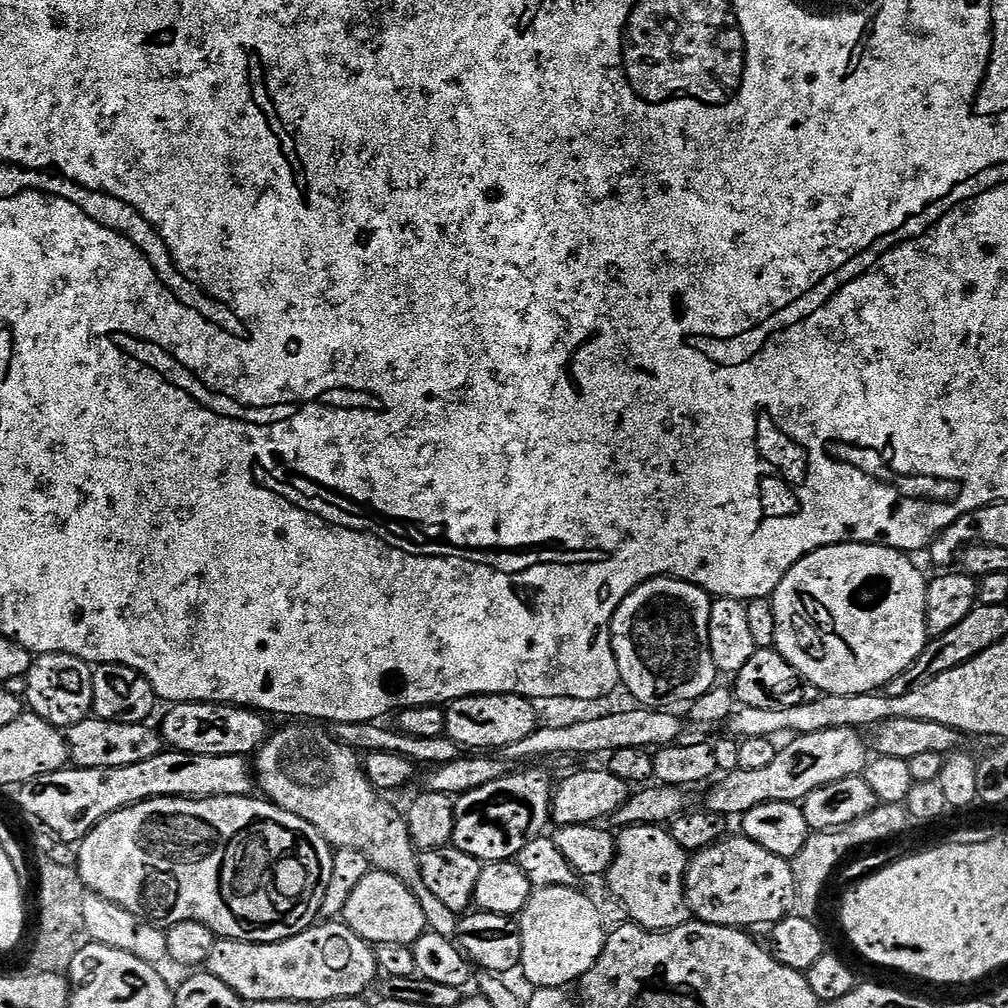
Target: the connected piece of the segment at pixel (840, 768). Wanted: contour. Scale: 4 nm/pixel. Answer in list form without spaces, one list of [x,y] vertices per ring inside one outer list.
[[[843,728],[789,739],[792,741],[777,751],[770,766],[729,772],[721,784],[713,783],[708,792],[707,811],[740,818],[754,810],[754,806],[762,806],[766,802],[802,802],[814,790],[830,782],[861,775],[870,763],[870,744],[860,736],[863,735],[855,728]]]

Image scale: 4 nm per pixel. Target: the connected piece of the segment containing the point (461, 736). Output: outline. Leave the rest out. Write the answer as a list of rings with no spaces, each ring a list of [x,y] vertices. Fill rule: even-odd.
[[[467,696],[447,705],[446,732],[452,740],[468,750],[495,750],[506,746],[512,739],[530,738],[538,726],[537,705],[526,696]],[[512,704],[516,704],[516,732],[512,732]]]

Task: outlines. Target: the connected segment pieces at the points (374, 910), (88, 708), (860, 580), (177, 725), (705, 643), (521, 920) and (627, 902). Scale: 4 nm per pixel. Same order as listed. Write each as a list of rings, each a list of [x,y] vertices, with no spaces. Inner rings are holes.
[[[370,870],[362,882],[350,894],[350,902],[344,907],[343,923],[373,946],[382,944],[413,945],[419,936],[423,936],[428,923],[418,898],[394,874]]]
[[[45,652],[37,655],[26,677],[27,707],[54,727],[66,730],[93,715],[94,705],[97,703],[95,677],[93,665],[82,658],[74,658],[65,652]]]
[[[835,544],[814,550],[806,554],[782,578],[782,582],[772,593],[770,599],[774,610],[774,626],[776,627],[777,652],[798,670],[807,683],[812,684],[821,694],[866,694],[877,690],[887,689],[889,682],[898,678],[922,654],[929,642],[928,619],[926,618],[926,594],[928,580],[916,569],[911,555],[898,551],[897,548],[887,548],[885,544]]]
[[[180,703],[171,705],[162,720],[160,733],[173,751],[214,757],[250,756],[268,740],[270,727],[261,713],[233,704]]]
[[[659,576],[656,580],[647,580],[645,584],[640,584],[637,586],[632,593],[630,593],[618,606],[618,610],[615,614],[612,615],[612,649],[614,650],[614,658],[616,659],[616,665],[618,666],[618,674],[620,675],[620,684],[623,687],[628,687],[628,692],[633,696],[635,703],[637,705],[646,707],[646,708],[654,708],[657,710],[667,709],[669,706],[676,706],[672,704],[684,704],[687,705],[689,702],[698,699],[702,694],[706,694],[714,685],[717,683],[718,673],[716,667],[714,666],[714,658],[710,654],[710,610],[712,609],[712,601],[713,597],[709,596],[708,593],[703,592],[701,588],[699,588],[696,584],[691,584],[690,582],[686,582],[685,580],[676,580],[672,576]]]
[[[566,885],[537,888],[529,898],[528,905],[518,917],[518,931],[522,942],[519,971],[524,972],[525,978],[532,983],[533,989],[567,989],[568,984],[575,985],[581,976],[585,976],[592,969],[594,962],[598,962],[598,958],[602,954],[606,939],[604,920],[600,917],[595,902],[578,889],[579,887]]]
[[[643,824],[619,833],[616,861],[606,874],[606,881],[635,923],[649,932],[667,932],[690,919],[686,895],[688,866],[685,853],[674,843],[667,827]]]

